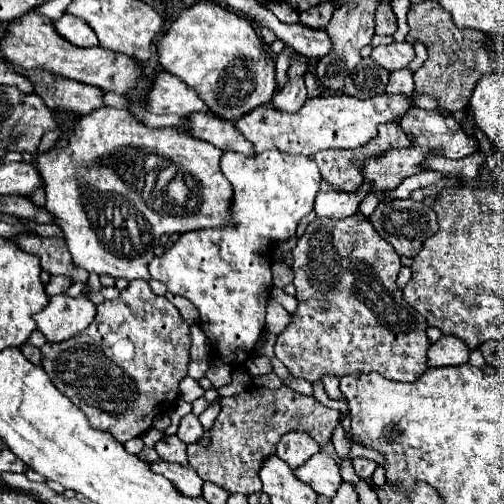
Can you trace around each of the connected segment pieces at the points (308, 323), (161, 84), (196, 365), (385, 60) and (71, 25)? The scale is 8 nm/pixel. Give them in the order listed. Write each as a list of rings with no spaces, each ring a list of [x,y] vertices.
[[[351,215],[339,221],[317,217],[297,241],[293,261],[293,285],[297,287],[295,297],[299,307],[275,343],[275,355],[283,361],[293,377],[313,383],[325,375],[343,377],[351,373],[377,371],[393,381],[415,381],[429,369],[429,323],[403,299],[403,293],[395,283],[401,269],[401,259],[393,245],[373,231],[373,225],[365,217]]]
[[[159,73],[153,89],[147,95],[147,111],[151,113],[209,113],[209,107],[197,97],[195,89],[189,89],[179,77],[171,73]]]
[[[191,361],[189,363],[189,377],[201,379],[207,369],[209,369],[209,361]]]
[[[403,41],[403,43],[389,43],[389,45],[379,45],[373,47],[371,59],[375,63],[379,63],[381,67],[385,67],[387,71],[397,71],[397,69],[407,69],[411,65],[411,61],[415,59],[415,49],[411,43]]]
[[[65,13],[53,25],[55,25],[57,33],[61,33],[61,37],[65,37],[69,43],[73,43],[77,47],[93,47],[99,43],[93,29],[89,29],[89,25],[85,25],[85,21],[81,21],[79,17],[73,17],[71,13]]]

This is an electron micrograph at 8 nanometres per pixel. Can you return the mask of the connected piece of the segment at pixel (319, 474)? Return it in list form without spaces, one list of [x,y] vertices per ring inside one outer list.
[[[321,451],[315,453],[305,465],[295,469],[293,473],[301,481],[309,483],[323,497],[335,497],[335,493],[343,481],[339,475],[339,465]]]

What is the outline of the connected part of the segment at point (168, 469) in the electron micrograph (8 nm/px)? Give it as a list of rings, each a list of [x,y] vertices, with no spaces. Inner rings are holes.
[[[155,461],[151,463],[153,473],[159,473],[167,477],[181,493],[197,497],[203,491],[203,479],[197,475],[197,471],[191,465],[177,465],[177,463],[167,463],[167,461]]]

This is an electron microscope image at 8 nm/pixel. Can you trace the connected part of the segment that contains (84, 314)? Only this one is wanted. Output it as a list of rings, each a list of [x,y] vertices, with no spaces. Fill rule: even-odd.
[[[63,293],[51,297],[47,307],[33,319],[37,321],[37,329],[47,337],[47,341],[59,343],[87,329],[93,323],[95,315],[97,307],[85,293],[77,297]]]

